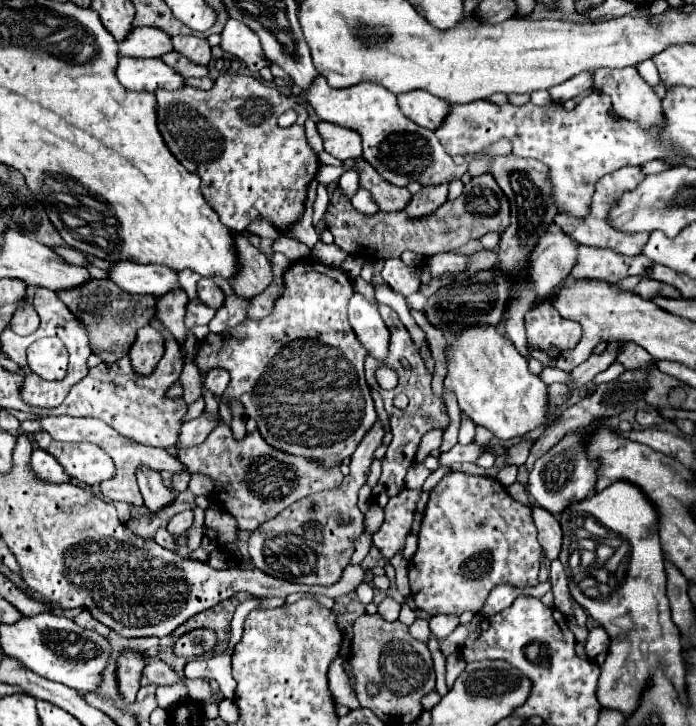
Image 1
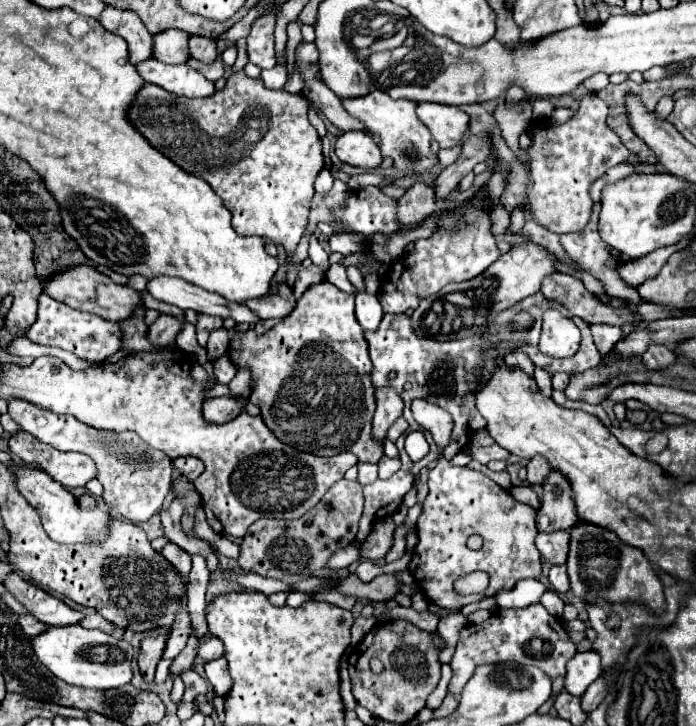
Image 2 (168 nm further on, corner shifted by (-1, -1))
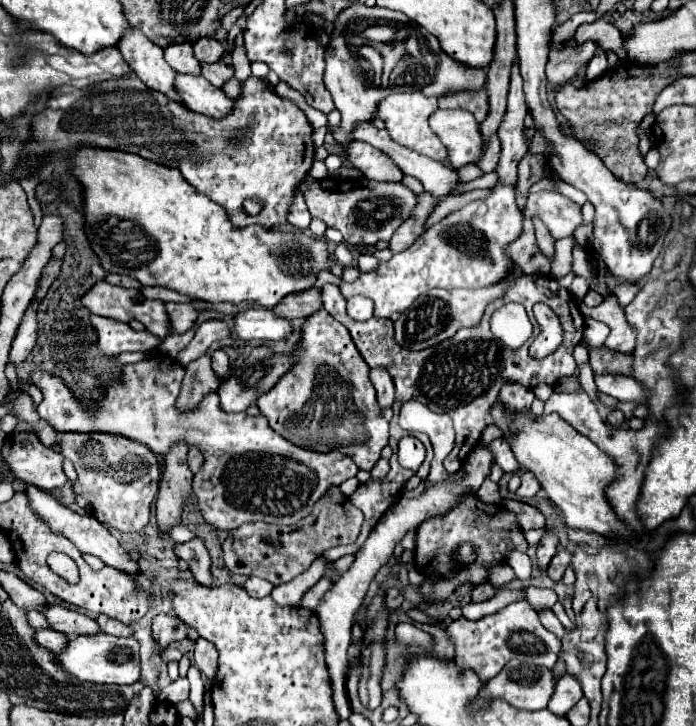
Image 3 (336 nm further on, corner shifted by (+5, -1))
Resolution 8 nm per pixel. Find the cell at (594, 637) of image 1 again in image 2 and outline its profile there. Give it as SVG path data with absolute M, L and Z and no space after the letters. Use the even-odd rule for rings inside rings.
M582 651L568 661L568 673L566 673L566 691L572 695L584 695L588 685L602 673L600 667L600 653L598 651Z

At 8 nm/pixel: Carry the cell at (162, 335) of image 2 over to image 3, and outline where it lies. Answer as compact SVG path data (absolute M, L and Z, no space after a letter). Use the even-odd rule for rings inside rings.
M166 303L166 311L170 311L170 323L174 333L186 333L198 319L198 313L192 305L182 303Z

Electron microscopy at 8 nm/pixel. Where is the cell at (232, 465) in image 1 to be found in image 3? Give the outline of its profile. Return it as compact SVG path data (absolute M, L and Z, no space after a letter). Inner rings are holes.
M152 357L126 365L122 381L106 387L106 399L94 407L74 399L62 379L42 369L34 371L32 383L44 395L40 405L42 419L62 433L118 433L144 443L160 455L166 455L168 449L180 441L198 445L206 461L194 475L192 488L198 497L202 517L220 531L232 531L242 523L256 521L294 525L310 515L314 503L322 499L330 487L340 487L358 473L356 463L340 451L314 453L278 437L264 415L250 417L246 413L222 411L216 393L206 395L196 411L178 413L174 403L180 393L182 377L184 367L170 357Z

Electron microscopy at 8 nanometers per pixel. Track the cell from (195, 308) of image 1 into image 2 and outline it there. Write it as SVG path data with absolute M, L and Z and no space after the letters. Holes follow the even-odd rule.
M198 315L198 321L196 321L196 331L198 331L198 343L204 347L206 345L206 339L210 335L212 329L218 329L222 327L222 319L220 317L212 317L212 315Z

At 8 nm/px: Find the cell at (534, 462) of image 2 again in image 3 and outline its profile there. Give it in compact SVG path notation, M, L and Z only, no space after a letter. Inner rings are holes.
M524 471L520 477L522 477L522 485L518 487L516 495L518 495L520 499L530 499L530 497L534 497L534 495L540 491L540 483L538 483L538 479L534 477L534 473Z

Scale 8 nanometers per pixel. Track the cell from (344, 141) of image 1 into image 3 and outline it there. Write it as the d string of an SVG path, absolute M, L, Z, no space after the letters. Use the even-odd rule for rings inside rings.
M362 141L350 143L350 147L346 151L346 157L368 179L374 179L374 181L402 181L402 177L404 177L400 167L390 157L386 157L382 151L378 151L376 147L372 147L368 143L362 143Z

